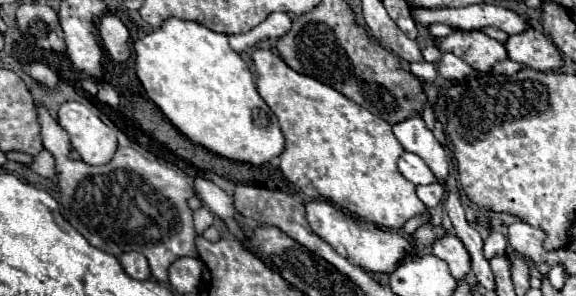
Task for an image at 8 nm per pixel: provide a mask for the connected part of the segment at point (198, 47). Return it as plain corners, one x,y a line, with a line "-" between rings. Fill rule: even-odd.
178,17
166,19
156,31
132,43
136,75
142,81
148,97
160,111
194,143
232,161
262,165
284,151
284,135
278,127
276,115
258,95
252,73
244,59
228,45
228,37
206,29
194,21

